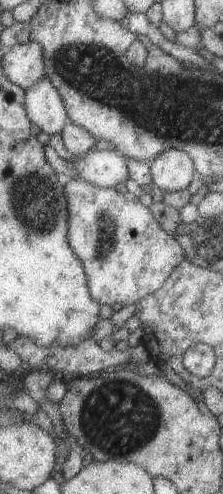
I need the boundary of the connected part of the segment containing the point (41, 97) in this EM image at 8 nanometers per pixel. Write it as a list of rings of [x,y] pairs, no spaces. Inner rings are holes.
[[[47,77],[25,90],[23,106],[31,124],[49,135],[61,133],[69,121],[63,99]]]

